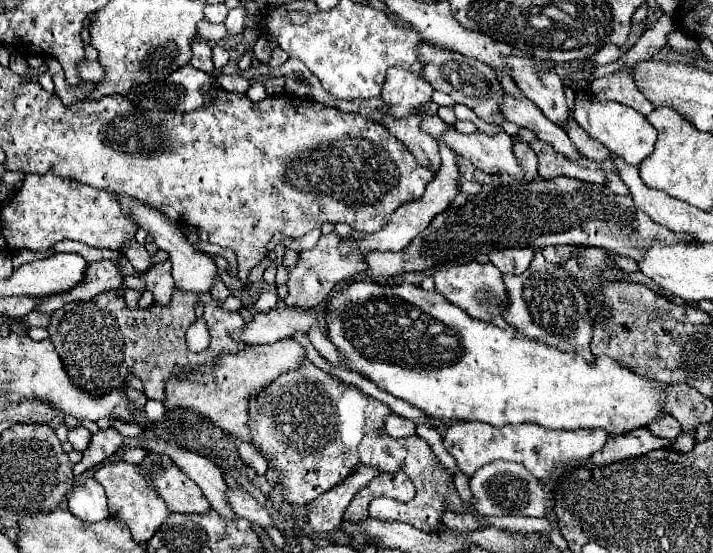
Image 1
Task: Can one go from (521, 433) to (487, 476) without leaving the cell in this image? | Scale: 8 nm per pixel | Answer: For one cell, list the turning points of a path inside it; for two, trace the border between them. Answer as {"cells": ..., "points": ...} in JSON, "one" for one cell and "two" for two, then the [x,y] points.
{"cells":"two","points":[[470,479],[479,468],[502,460],[522,464],[534,477],[537,477],[544,483]]}

